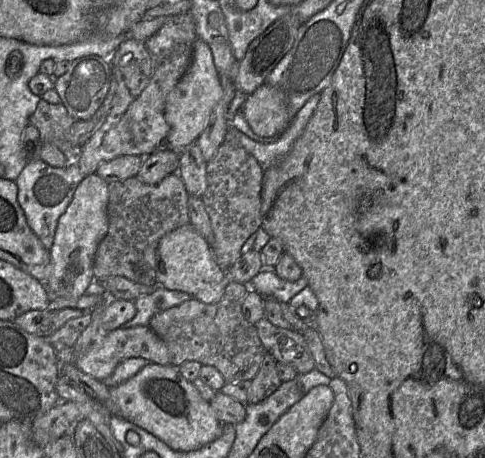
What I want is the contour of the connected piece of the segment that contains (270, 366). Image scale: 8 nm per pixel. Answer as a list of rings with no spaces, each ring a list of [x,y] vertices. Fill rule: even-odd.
[[[265,353],[260,369],[251,381],[247,404],[256,404],[265,400],[281,385],[282,381],[276,370],[276,362],[271,354]]]

